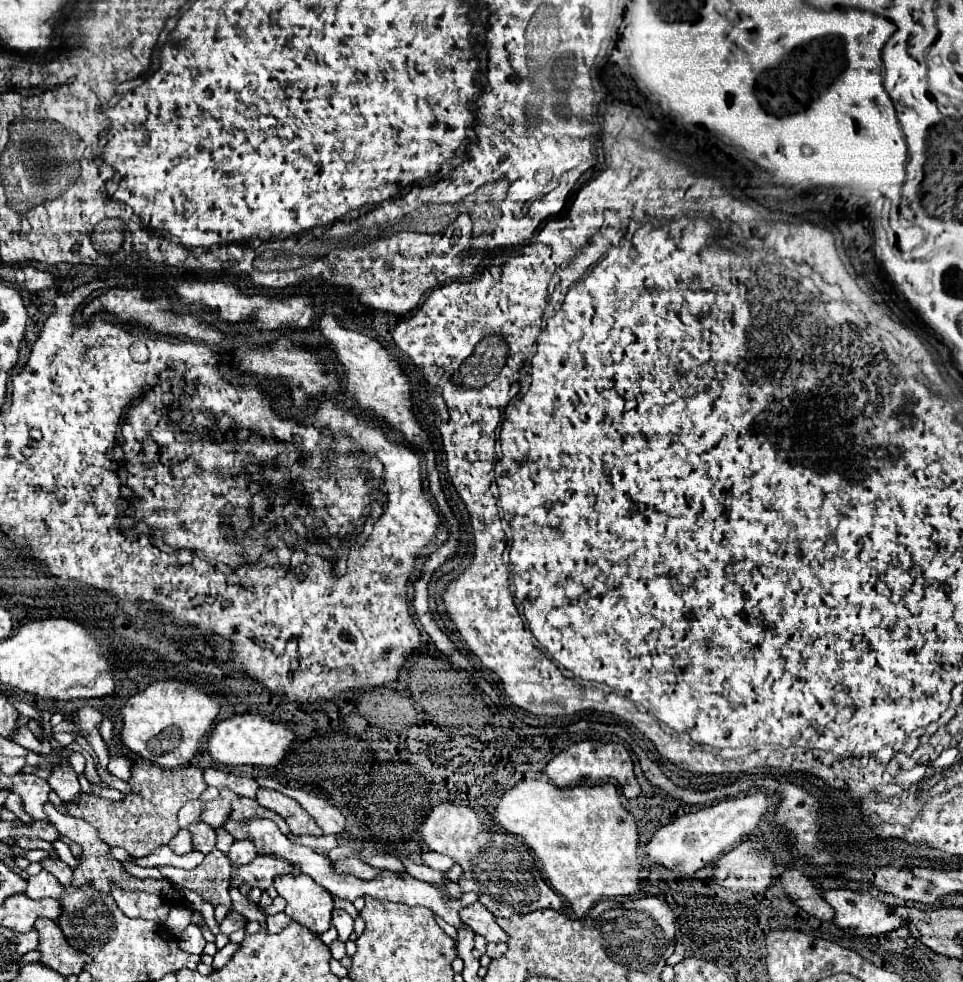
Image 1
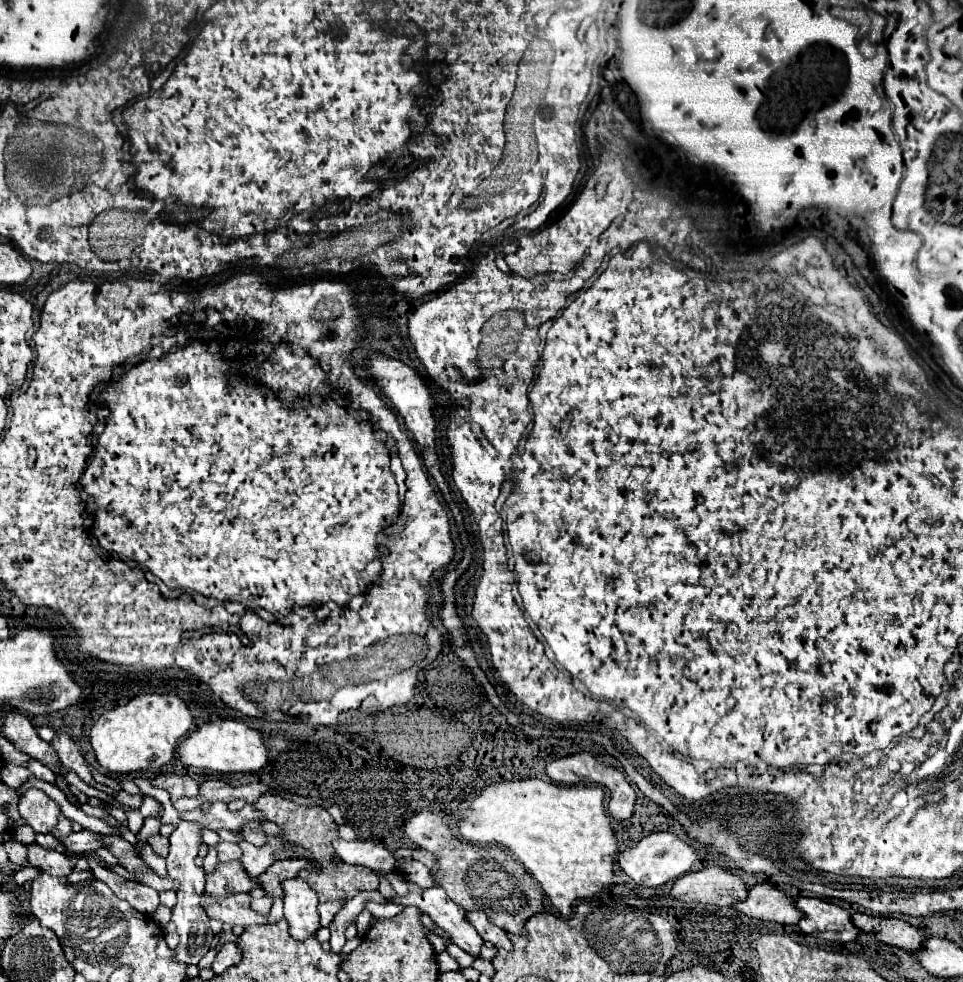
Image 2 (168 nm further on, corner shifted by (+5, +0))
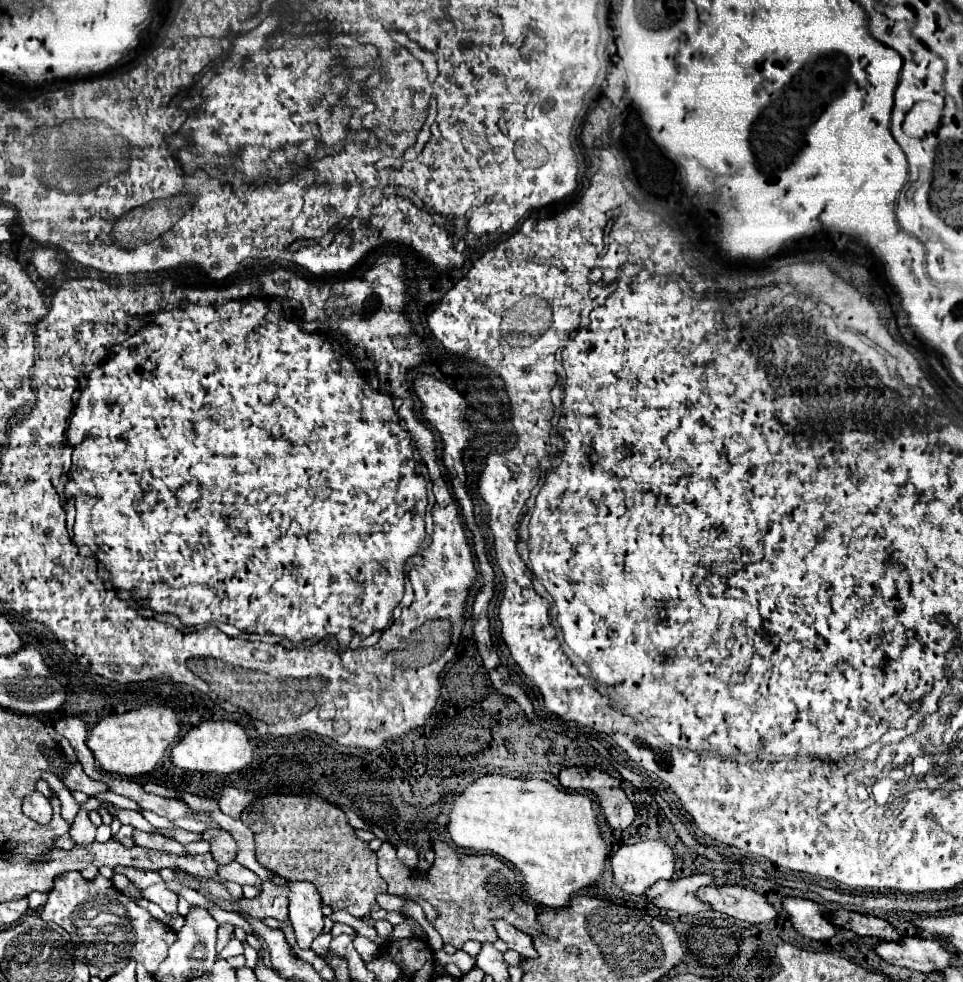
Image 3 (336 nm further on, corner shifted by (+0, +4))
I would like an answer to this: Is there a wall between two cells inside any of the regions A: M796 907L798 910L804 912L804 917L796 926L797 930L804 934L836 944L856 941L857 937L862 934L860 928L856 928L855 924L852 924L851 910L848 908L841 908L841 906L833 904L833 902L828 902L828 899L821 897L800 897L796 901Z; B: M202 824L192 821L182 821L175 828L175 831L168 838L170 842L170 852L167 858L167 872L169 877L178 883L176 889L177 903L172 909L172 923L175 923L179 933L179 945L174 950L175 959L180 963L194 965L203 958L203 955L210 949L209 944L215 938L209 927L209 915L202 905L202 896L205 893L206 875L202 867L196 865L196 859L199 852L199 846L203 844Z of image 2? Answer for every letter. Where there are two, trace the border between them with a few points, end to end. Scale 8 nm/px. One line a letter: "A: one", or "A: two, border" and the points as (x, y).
A: one
B: one

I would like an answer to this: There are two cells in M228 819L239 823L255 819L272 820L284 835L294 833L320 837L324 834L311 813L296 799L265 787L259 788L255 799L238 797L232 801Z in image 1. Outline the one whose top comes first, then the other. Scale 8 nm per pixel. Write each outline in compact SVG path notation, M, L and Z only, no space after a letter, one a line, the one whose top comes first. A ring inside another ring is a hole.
M261 787L255 796L260 807L276 812L284 818L285 824L290 827L291 833L297 835L322 836L323 830L316 823L311 813L304 809L296 799L285 796L282 792Z
M238 797L232 801L231 809L229 809L228 819L235 820L239 823L247 823L247 820L268 819L275 822L284 835L291 833L288 824L285 824L284 818L276 815L276 812L269 811L260 807L256 799Z

